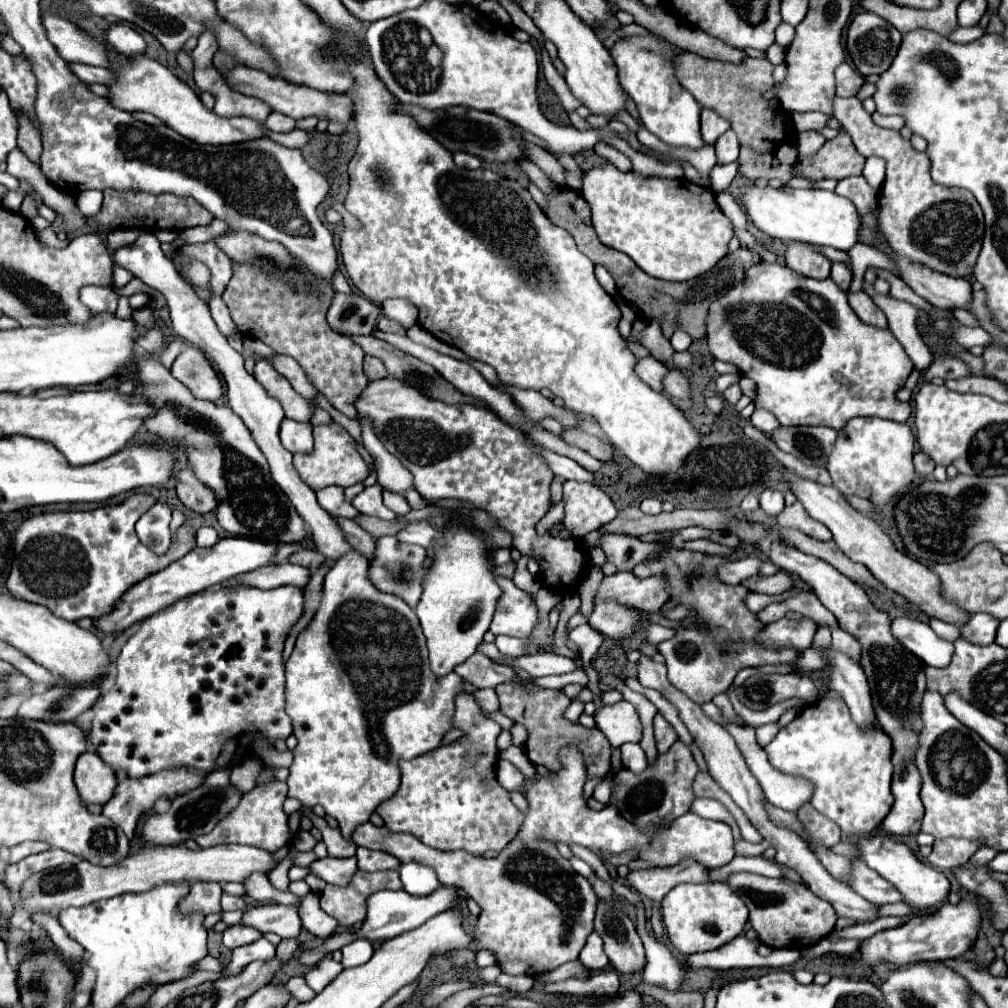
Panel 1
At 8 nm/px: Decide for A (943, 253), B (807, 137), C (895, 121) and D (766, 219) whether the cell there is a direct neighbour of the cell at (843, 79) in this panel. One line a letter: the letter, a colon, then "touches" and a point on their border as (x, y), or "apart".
A: touches (846, 97)
B: apart
C: apart
D: apart

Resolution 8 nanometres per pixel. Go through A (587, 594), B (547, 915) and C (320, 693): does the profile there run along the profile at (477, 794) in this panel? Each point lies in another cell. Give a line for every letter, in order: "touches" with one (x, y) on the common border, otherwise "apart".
A: apart
B: touches (432, 846)
C: touches (400, 773)

